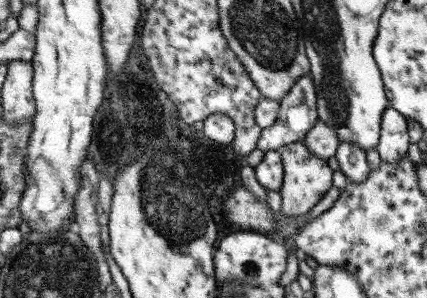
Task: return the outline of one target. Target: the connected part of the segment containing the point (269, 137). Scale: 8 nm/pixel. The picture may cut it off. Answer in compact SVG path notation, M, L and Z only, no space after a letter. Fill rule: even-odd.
M310 74L300 78L281 102L277 122L263 130L258 142L258 148L265 153L279 151L285 144L304 141L319 121L317 89Z

